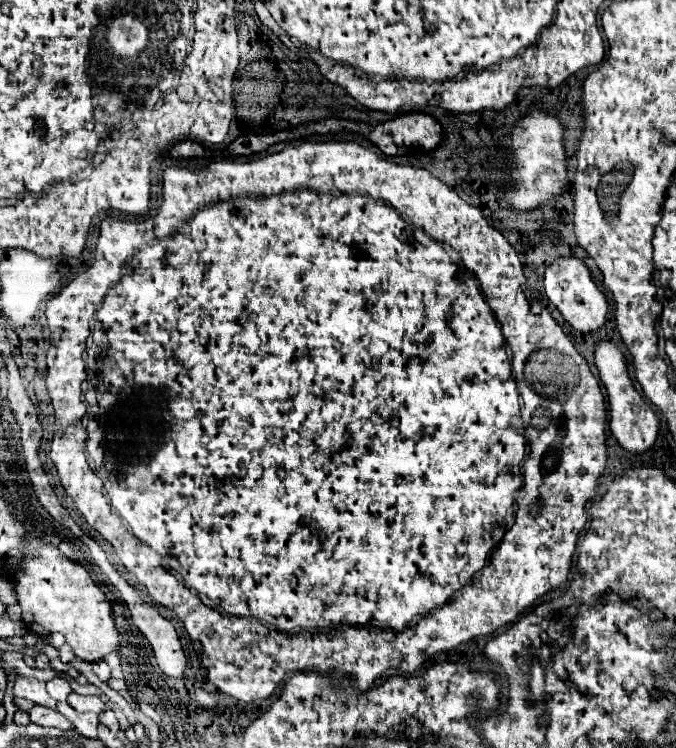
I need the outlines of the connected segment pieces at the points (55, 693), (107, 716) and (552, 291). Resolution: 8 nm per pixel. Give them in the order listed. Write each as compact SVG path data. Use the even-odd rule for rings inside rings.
M54 678L54 680L46 682L46 690L56 702L64 702L68 698L68 694L72 692L70 684L64 678Z
M104 710L104 712L98 716L98 720L100 720L100 724L104 724L106 728L110 728L112 732L118 732L118 730L120 730L118 720L116 720L116 716L114 716L112 710Z
M558 258L554 264L550 264L546 268L544 274L544 290L548 300L562 312L564 320L578 332L588 334L588 332L596 332L604 326L606 322L606 310L608 310L608 302L604 298L604 294L596 288L590 270L586 268L586 264L578 258Z

